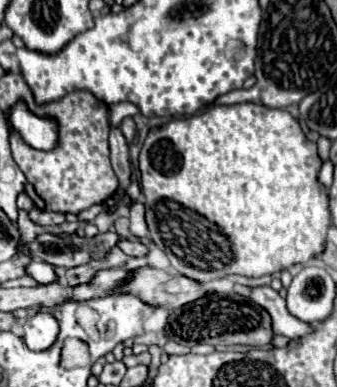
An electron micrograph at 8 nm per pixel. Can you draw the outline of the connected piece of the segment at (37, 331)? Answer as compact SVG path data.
M37 313L23 325L23 329L25 329L23 341L33 351L49 349L57 341L57 335L59 335L59 323L49 313Z

